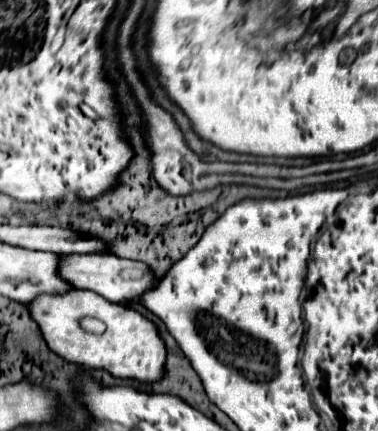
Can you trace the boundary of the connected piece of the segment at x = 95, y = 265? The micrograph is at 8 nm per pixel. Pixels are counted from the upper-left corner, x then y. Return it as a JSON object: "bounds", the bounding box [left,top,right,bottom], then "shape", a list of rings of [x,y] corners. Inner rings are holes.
{"bounds":[60,255,156,303],"shape":[[[64,255],[62,265],[60,265],[60,275],[64,279],[78,287],[78,289],[90,289],[104,299],[112,303],[132,303],[138,301],[144,291],[150,291],[152,285],[156,285],[156,277],[152,275],[152,269],[146,263],[140,261],[130,261],[130,259],[120,259],[116,255]]]}

